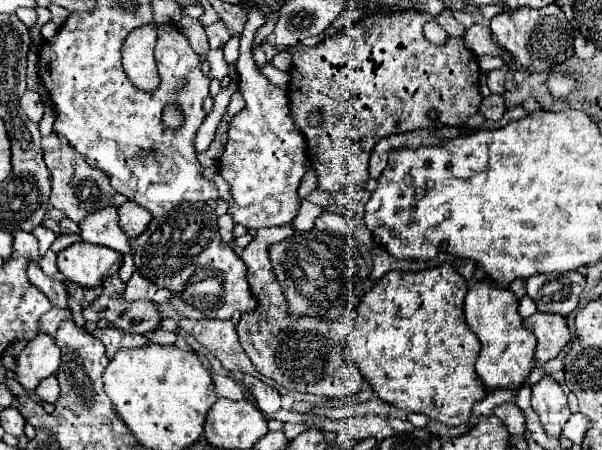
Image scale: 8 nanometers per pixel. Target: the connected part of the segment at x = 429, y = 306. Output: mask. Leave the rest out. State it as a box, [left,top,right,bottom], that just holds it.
[345,263,487,427]

